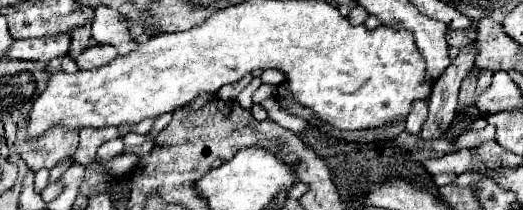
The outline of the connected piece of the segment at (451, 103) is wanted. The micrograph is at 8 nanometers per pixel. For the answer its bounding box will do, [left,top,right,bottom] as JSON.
[419,25,477,139]

